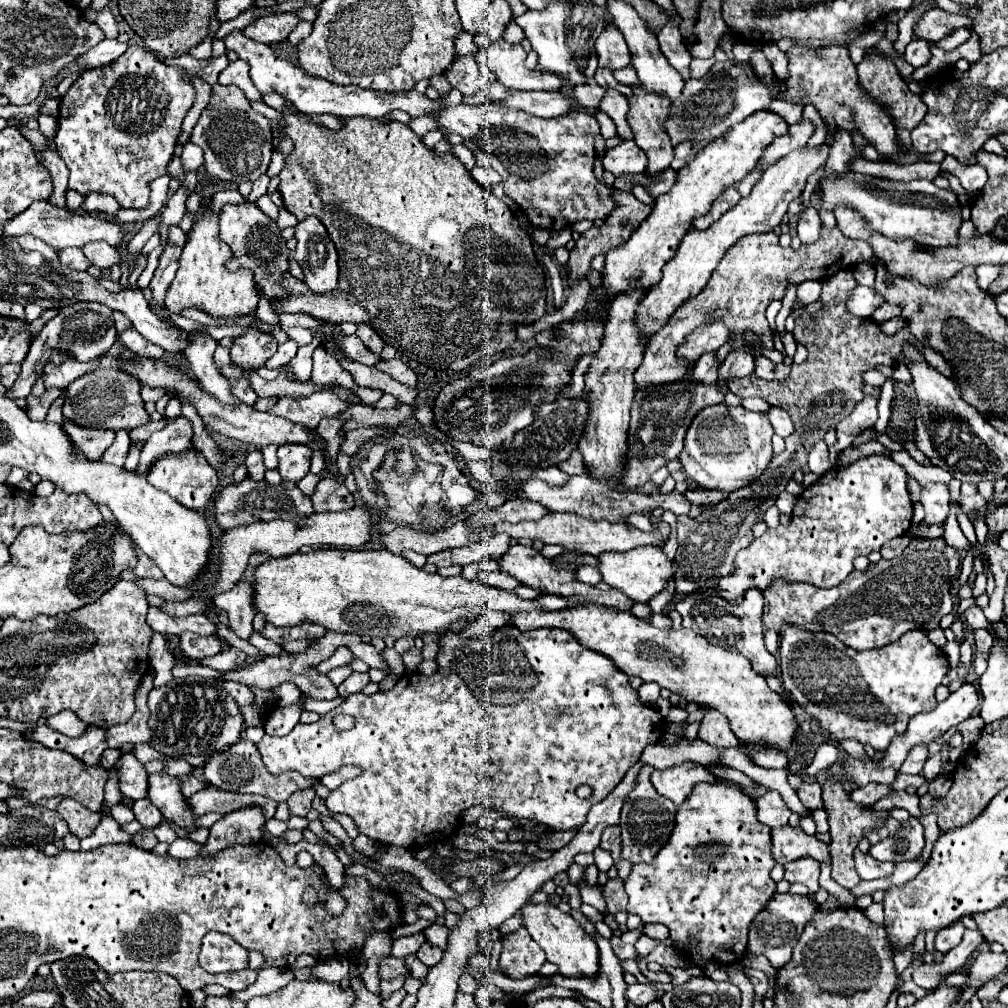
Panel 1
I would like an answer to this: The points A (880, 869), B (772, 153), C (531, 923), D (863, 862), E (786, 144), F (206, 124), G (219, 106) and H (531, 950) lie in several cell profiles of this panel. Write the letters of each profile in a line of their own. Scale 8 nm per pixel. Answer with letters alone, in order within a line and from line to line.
A D
B E
C
F G
H

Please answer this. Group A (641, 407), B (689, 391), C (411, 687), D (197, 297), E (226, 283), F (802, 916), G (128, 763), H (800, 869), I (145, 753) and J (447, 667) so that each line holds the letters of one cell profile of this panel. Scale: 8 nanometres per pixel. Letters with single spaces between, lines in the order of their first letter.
A B
C J
D E
F
G
H
I

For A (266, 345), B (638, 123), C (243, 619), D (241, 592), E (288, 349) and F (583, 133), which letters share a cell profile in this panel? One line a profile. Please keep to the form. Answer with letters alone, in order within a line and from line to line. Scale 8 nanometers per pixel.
A
B
C D
E
F

